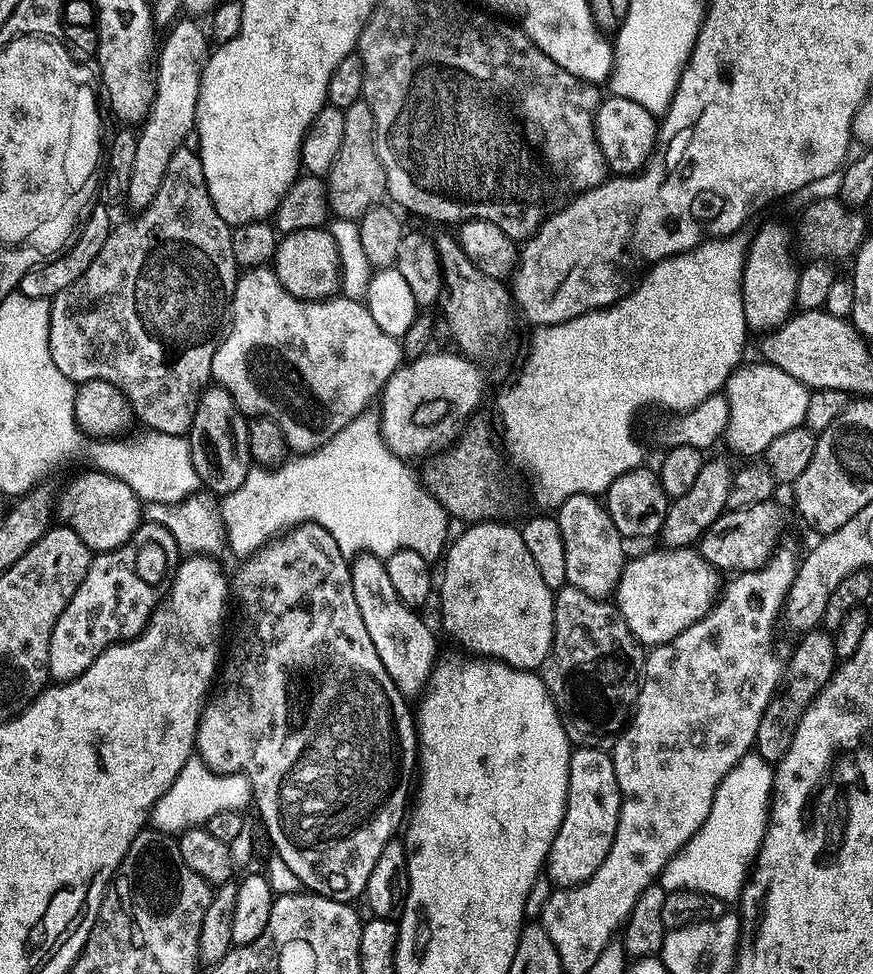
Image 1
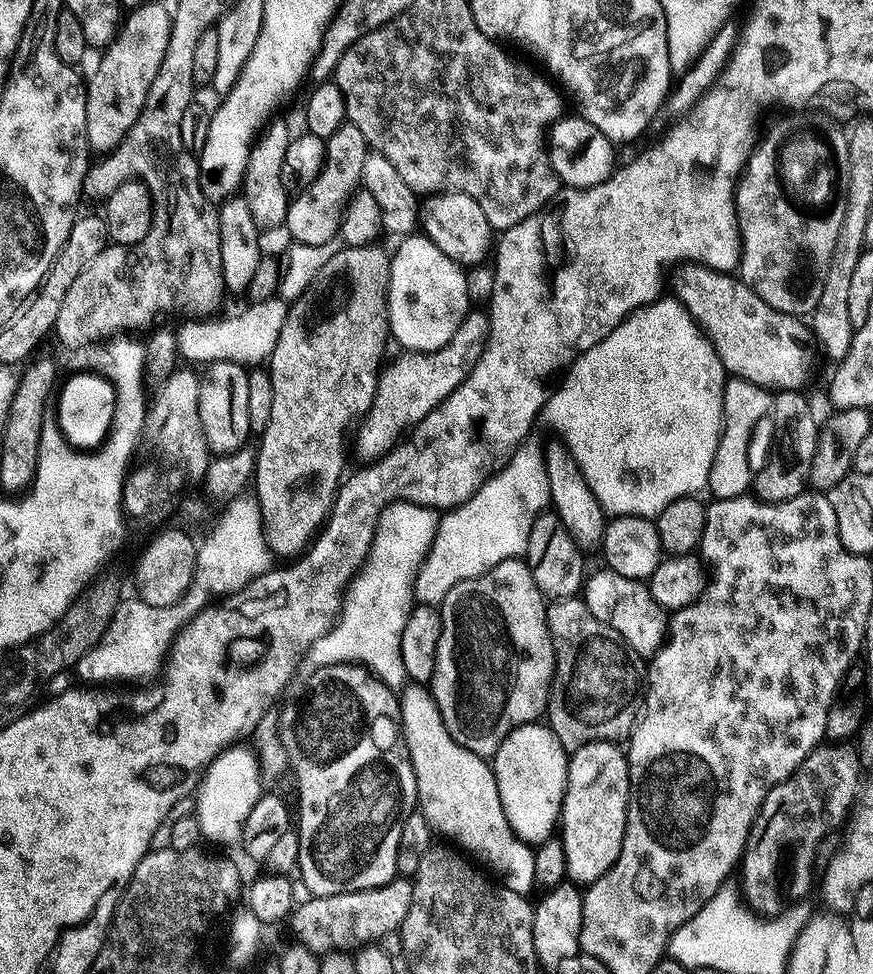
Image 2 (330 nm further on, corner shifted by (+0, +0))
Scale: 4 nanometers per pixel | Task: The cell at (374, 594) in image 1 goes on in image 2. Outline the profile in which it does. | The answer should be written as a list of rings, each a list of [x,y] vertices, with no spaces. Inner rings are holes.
[[[409,683],[398,699],[404,745],[408,747],[414,766],[416,799],[419,811],[424,811],[425,822],[434,831],[449,836],[453,845],[461,844],[456,846],[465,853],[473,852],[468,854],[485,869],[501,872],[505,888],[514,890],[519,896],[528,896],[536,883],[534,848],[528,841],[521,840],[510,826],[502,810],[500,786],[491,763],[466,750],[452,737],[452,729],[446,726],[435,697],[423,683]]]

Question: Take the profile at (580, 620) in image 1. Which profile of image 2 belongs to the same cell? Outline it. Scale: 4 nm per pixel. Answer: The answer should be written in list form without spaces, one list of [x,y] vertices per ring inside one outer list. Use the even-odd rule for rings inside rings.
[[[583,598],[552,600],[548,604],[548,636],[552,640],[556,669],[548,692],[546,723],[558,742],[562,742],[565,752],[576,752],[595,740],[627,741],[642,708],[642,668],[635,664],[637,661],[628,643],[620,637],[618,630],[596,618]]]

